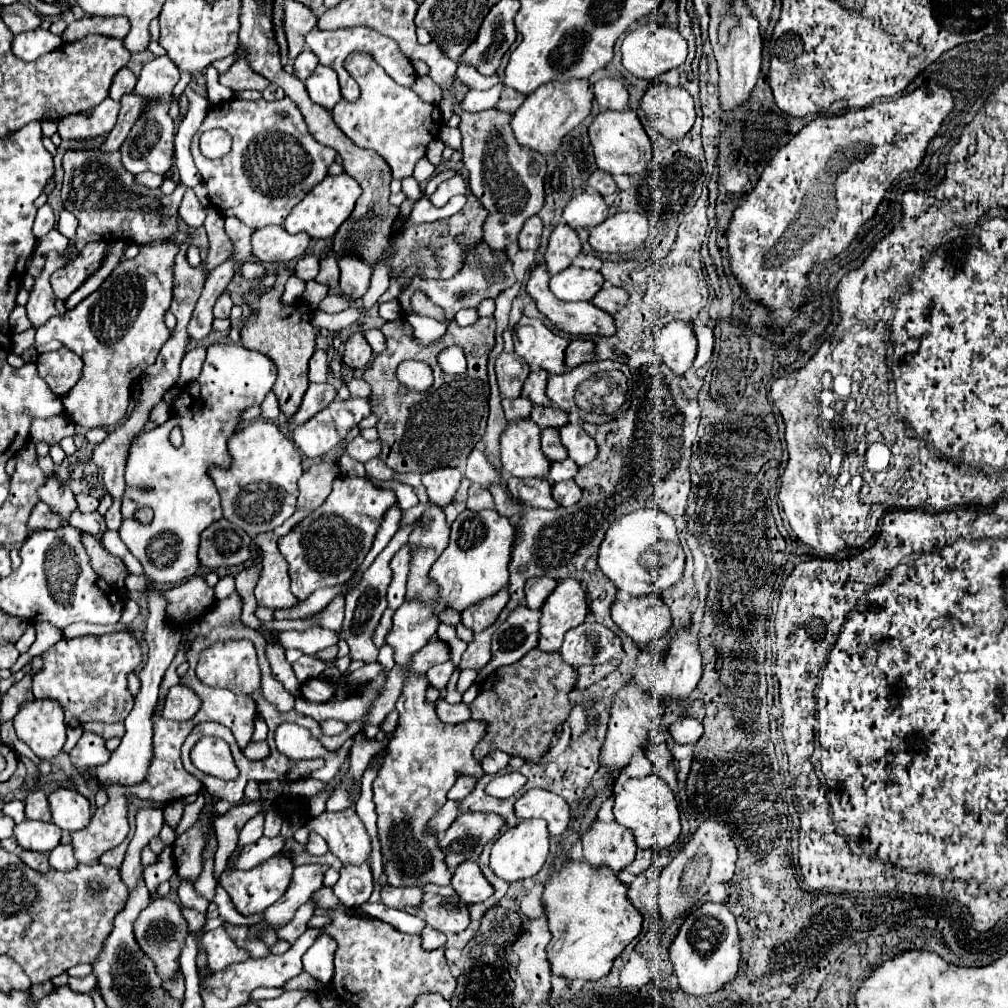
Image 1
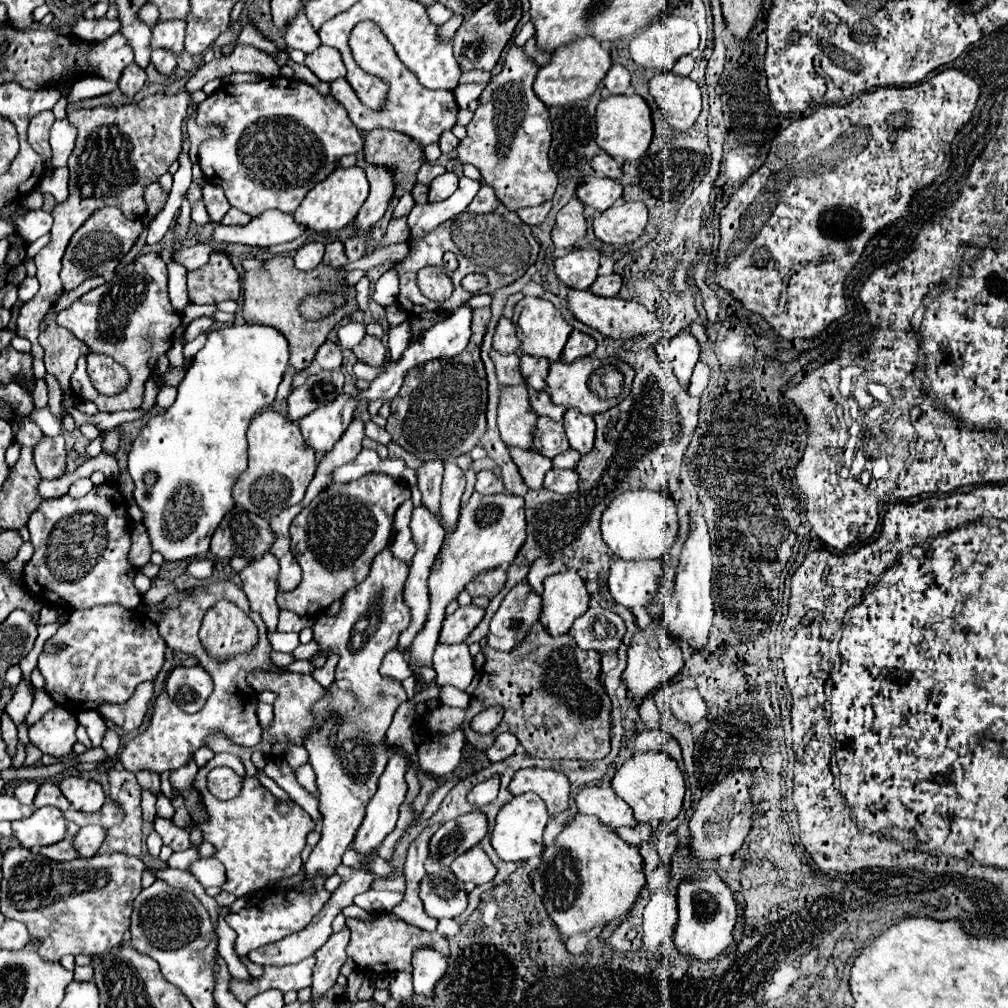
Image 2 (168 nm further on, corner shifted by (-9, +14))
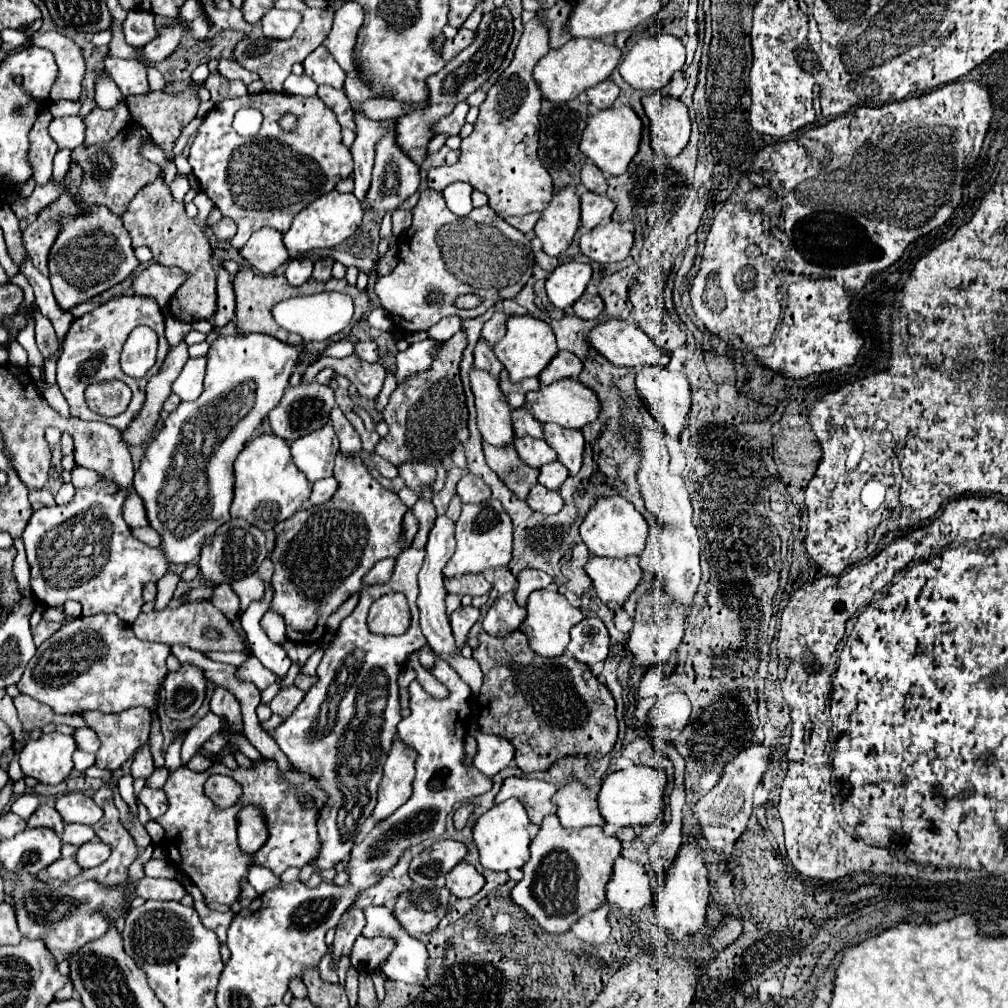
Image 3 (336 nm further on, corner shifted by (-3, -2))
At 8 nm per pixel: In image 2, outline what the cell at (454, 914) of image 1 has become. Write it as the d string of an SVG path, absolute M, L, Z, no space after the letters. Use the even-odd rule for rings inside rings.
M439 870L421 880L421 900L429 916L457 918L467 908L467 890L453 872Z

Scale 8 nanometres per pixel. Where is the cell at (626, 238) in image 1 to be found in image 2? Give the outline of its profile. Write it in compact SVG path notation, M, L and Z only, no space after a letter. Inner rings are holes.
M621 202L595 214L595 236L605 244L629 244L647 226L647 206L643 202Z

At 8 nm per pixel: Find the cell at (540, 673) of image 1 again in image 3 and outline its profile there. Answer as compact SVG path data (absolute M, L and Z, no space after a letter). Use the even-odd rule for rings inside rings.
M481 630L477 638L479 646L473 650L473 658L479 662L483 672L483 686L479 694L479 726L487 734L505 736L515 746L515 762L525 774L549 768L557 758L563 758L567 754L585 754L589 758L601 758L611 752L619 730L615 718L615 700L607 686L597 682L597 678L585 664L565 654L557 658L537 656L519 630L509 632L509 636L501 640Z

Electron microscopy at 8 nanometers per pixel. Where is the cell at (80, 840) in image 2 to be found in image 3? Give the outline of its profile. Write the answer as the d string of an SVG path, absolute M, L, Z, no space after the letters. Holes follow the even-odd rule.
M87 842L79 846L75 858L81 868L95 868L109 858L109 846L103 842Z

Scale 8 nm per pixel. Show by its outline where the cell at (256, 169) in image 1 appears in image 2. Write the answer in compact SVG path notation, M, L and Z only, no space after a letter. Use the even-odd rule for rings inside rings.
M267 78L267 80L259 80L259 82L253 82L253 84L223 84L215 94L207 96L207 100L203 100L203 104L199 104L199 110L197 110L197 124L199 126L207 126L211 122L215 124L223 124L225 126L225 138L223 140L207 140L199 146L199 164L201 164L201 170L205 174L205 180L215 184L215 186L221 186L225 190L225 196L229 200L229 204L241 212L247 212L249 216L259 216L263 214L265 210L281 210L281 212L295 212L295 208L301 204L303 196L321 180L325 180L337 166L339 166L339 158L345 156L345 154L355 154L363 148L363 138L361 138L361 132L351 124L345 108L331 96L321 96L315 88L311 88L309 84L305 82L299 82L299 80L287 80L287 78Z

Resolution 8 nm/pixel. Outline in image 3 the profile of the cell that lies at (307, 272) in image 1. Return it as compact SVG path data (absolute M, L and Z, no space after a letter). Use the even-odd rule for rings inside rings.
M291 258L287 262L287 270L285 270L285 278L289 280L289 284L303 284L305 280L311 278L313 272L313 262L311 258Z

